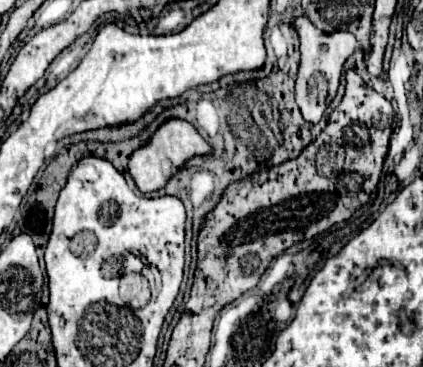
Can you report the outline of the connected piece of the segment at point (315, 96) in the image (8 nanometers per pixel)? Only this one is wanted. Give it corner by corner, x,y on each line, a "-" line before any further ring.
306,16
296,18
294,26
296,26
298,36
300,36
300,52
302,52
298,78
296,78
296,102
298,102
300,110
302,110
304,120
316,124
316,122
320,122
326,108
330,106
330,102
336,96
344,64
346,64
346,60
352,56
352,52
356,48
356,38
350,32
324,34

